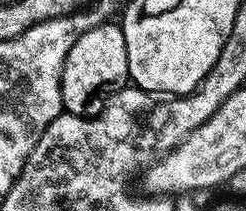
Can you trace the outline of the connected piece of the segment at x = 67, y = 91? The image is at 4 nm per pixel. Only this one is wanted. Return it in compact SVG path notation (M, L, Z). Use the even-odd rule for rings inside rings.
M117 21L101 22L96 28L84 32L71 44L62 69L62 109L81 118L92 118L102 111L107 96L115 94L127 85L128 48L124 44L124 32Z

